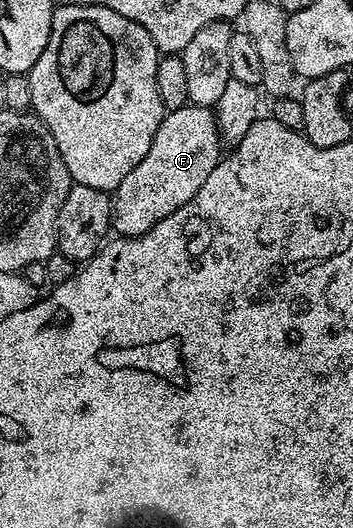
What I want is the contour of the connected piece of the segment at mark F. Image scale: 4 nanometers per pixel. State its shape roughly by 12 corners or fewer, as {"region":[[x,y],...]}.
{"region":[[207,106],[165,113],[114,192],[110,226],[142,237],[222,157]]}

